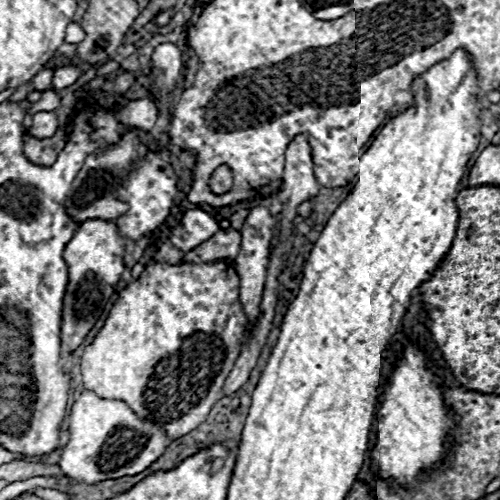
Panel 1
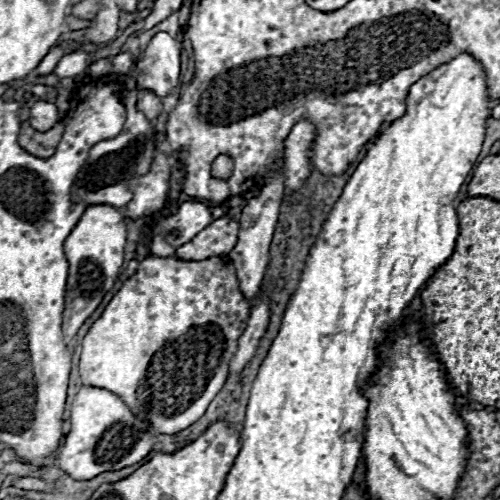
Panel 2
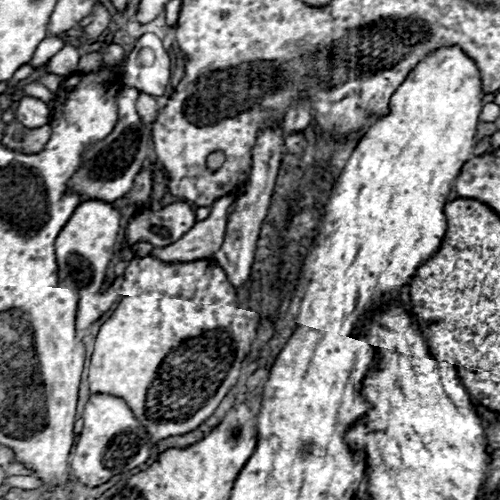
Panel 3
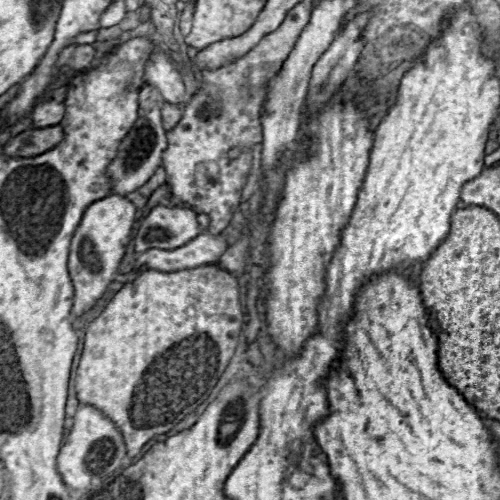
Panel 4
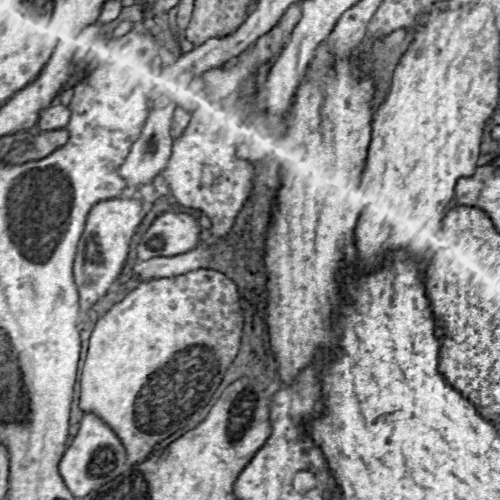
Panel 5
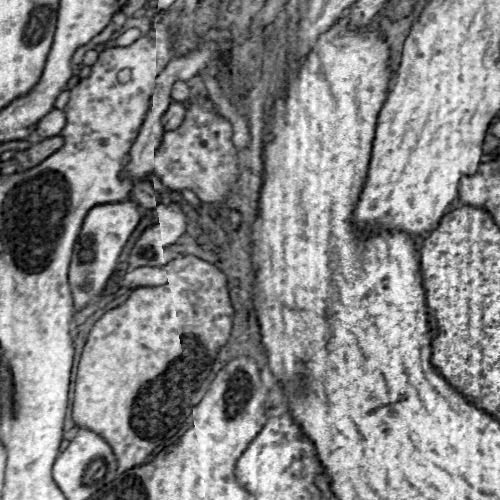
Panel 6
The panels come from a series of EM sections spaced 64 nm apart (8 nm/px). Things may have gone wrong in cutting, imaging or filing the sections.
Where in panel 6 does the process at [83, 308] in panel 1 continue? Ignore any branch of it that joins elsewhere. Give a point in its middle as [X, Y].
[108, 228]

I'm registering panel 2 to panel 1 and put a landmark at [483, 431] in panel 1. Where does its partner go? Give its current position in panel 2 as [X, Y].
[483, 441]

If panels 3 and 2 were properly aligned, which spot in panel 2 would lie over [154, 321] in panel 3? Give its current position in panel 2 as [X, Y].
[143, 319]

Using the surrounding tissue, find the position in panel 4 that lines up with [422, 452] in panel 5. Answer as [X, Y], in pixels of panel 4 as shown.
[417, 449]

